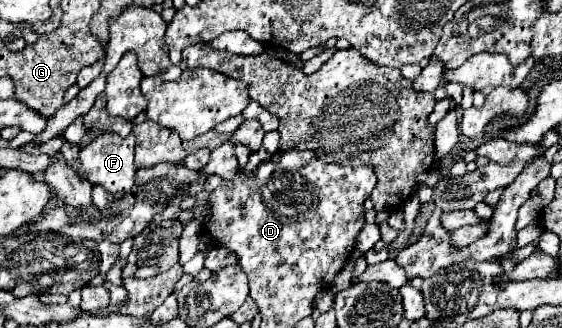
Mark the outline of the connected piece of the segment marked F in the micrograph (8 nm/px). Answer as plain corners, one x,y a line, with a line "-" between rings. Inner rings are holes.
100,134
98,138
94,138
88,146
84,146
78,154
78,160
82,164
82,170
86,174
86,180
92,186
102,186
106,192
110,194
124,194
130,192
130,188
134,186
134,136
118,136
118,134

